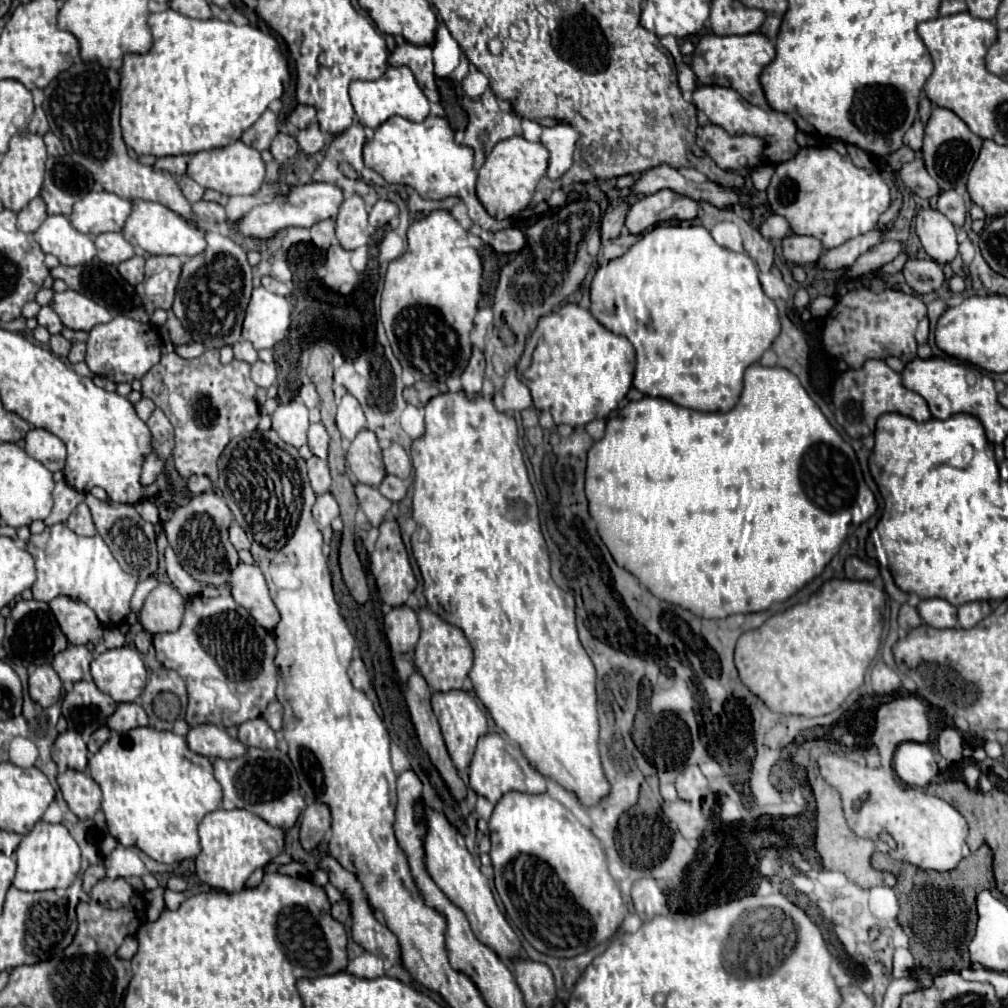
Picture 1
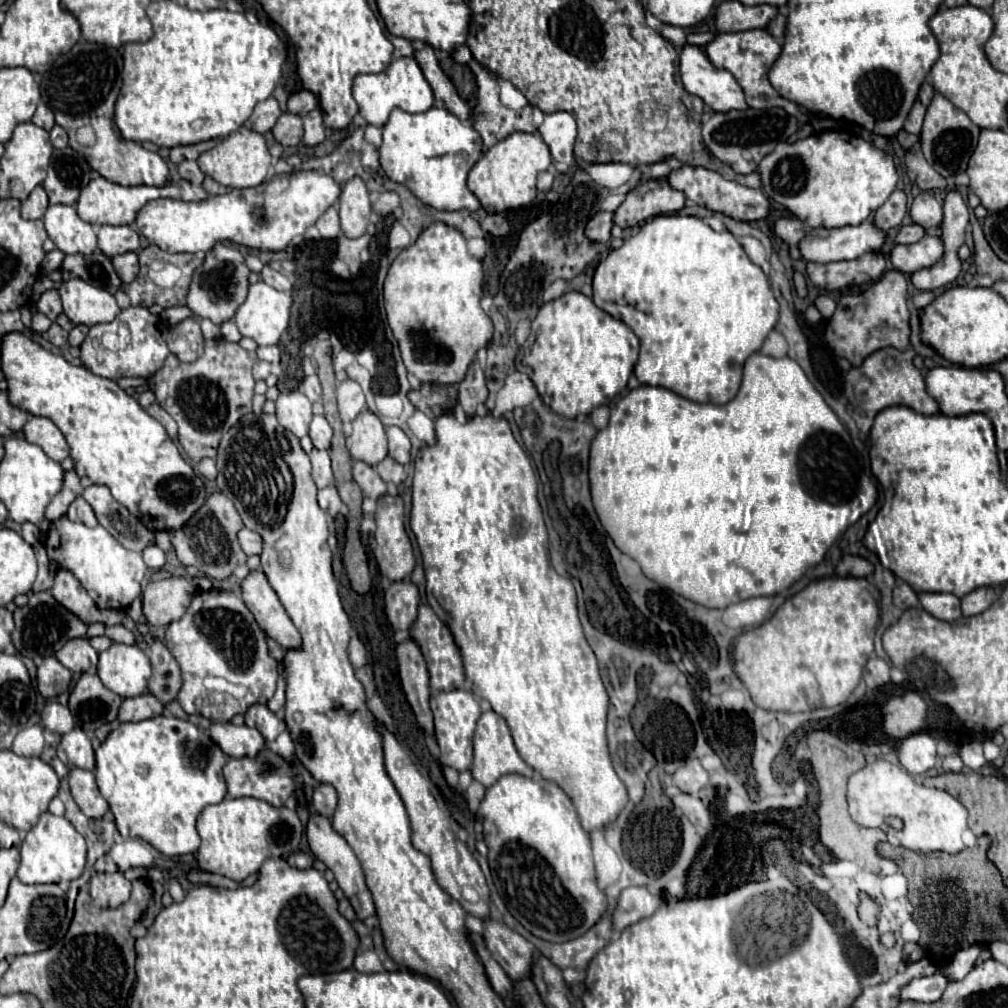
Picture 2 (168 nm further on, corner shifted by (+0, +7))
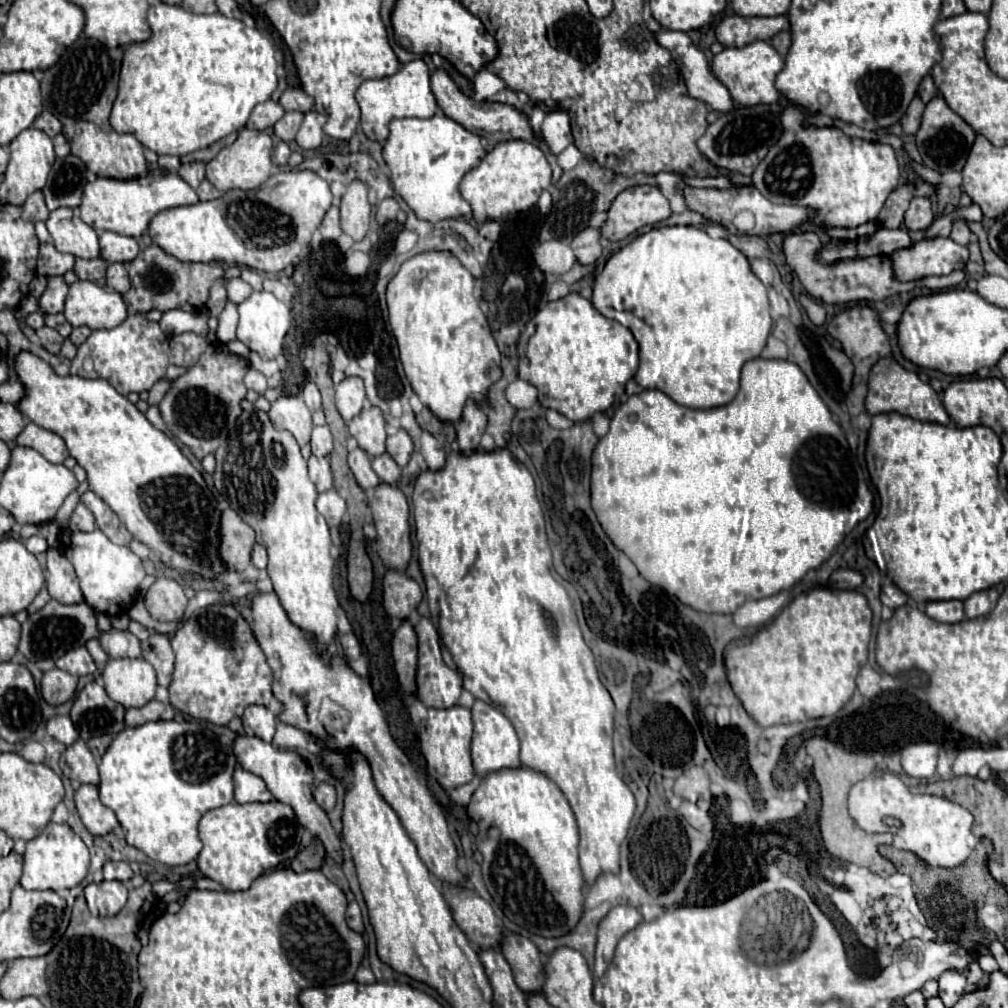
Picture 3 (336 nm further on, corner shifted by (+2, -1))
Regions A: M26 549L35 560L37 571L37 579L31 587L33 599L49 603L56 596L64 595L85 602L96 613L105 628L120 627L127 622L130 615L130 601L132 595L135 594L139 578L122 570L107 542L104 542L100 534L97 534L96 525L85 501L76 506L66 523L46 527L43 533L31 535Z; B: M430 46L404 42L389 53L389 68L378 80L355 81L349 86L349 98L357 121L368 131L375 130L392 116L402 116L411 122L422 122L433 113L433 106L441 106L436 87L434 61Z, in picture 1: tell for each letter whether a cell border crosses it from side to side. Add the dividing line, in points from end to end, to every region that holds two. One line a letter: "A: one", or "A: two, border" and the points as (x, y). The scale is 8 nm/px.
A: two, border (64, 525), (79, 535), (88, 536), (96, 534)
B: two, border (389, 65), (405, 65), (414, 74), (419, 87), (432, 106)

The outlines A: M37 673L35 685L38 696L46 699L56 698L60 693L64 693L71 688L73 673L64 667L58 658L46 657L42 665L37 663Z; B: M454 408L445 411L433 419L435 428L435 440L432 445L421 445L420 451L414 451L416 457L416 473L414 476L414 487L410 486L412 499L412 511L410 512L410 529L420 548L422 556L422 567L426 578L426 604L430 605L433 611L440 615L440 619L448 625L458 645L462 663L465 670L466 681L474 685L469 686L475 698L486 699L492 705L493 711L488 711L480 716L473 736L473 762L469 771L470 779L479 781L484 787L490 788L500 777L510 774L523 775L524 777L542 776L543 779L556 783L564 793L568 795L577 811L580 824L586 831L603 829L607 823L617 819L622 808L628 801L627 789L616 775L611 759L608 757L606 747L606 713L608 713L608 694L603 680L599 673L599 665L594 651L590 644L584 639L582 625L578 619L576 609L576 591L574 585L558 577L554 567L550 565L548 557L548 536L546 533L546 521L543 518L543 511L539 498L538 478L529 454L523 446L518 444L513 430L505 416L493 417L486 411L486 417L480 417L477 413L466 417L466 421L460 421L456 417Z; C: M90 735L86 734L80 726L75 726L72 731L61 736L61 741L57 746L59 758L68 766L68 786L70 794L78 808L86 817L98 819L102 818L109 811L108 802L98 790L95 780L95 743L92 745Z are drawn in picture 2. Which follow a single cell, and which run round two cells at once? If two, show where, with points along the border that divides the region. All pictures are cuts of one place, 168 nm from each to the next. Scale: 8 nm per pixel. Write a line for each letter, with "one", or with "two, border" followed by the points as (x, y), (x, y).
A: one
B: two, border (493, 711), (502, 717), (509, 728), (517, 753), (536, 774)
C: two, border (69, 768), (78, 766), (94, 772)

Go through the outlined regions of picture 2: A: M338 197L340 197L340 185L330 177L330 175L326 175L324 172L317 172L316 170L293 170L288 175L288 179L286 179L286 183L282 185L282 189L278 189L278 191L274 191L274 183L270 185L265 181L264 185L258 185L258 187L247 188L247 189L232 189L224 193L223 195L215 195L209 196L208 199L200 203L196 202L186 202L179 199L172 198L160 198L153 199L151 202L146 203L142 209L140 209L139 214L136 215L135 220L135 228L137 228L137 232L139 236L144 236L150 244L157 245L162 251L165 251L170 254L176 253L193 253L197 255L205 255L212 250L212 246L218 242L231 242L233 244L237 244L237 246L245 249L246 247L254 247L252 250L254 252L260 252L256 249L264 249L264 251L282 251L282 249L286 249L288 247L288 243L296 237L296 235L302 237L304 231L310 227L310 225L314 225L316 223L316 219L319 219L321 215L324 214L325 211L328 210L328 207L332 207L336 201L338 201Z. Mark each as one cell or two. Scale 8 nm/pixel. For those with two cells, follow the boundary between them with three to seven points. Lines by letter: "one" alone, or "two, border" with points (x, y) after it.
A: one

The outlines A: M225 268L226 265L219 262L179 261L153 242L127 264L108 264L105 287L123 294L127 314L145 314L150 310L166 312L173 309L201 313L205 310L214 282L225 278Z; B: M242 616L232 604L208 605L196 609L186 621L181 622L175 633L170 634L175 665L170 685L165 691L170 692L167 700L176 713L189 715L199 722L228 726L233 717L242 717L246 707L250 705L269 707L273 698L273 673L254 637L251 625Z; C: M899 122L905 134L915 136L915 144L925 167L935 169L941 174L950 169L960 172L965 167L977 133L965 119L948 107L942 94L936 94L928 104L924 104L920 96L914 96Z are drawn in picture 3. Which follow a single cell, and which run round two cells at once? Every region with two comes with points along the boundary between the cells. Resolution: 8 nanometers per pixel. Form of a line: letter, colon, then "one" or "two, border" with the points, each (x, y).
A: two, border (127, 264), (126, 269), (130, 287), (123, 294)
B: one
C: two, border (925, 104), (919, 126), (914, 133), (915, 135)

